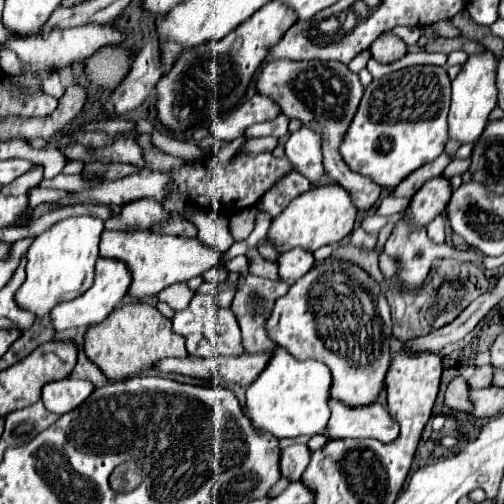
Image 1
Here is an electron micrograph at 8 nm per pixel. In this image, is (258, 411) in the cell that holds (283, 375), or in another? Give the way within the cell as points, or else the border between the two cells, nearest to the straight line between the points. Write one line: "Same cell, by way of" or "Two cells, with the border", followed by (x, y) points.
Same cell, by way of (283, 386)

